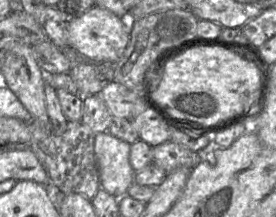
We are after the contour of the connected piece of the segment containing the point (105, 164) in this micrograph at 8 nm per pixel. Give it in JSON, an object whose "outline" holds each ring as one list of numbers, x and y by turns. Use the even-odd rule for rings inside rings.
{"outline":[[108,131,95,135,94,153,100,186,116,198,126,195,134,182,136,172,130,164,130,147,131,144]]}

